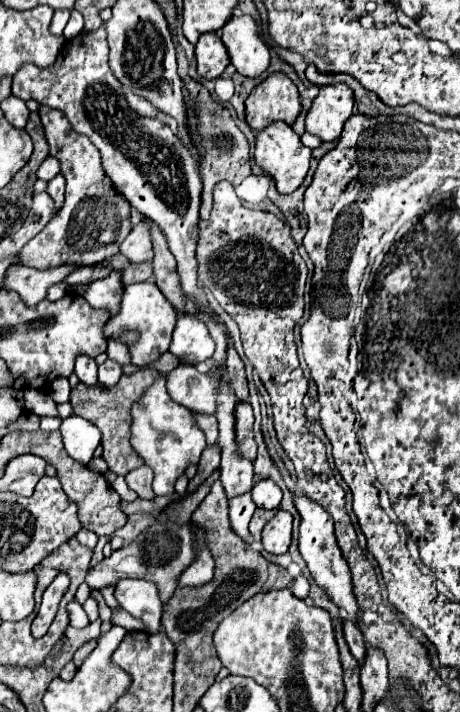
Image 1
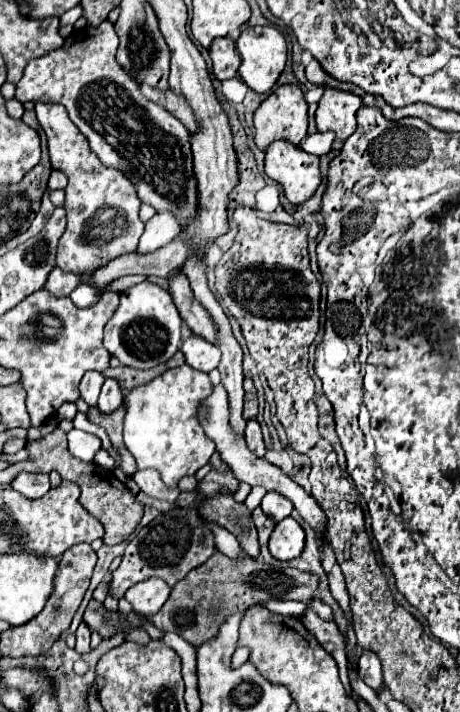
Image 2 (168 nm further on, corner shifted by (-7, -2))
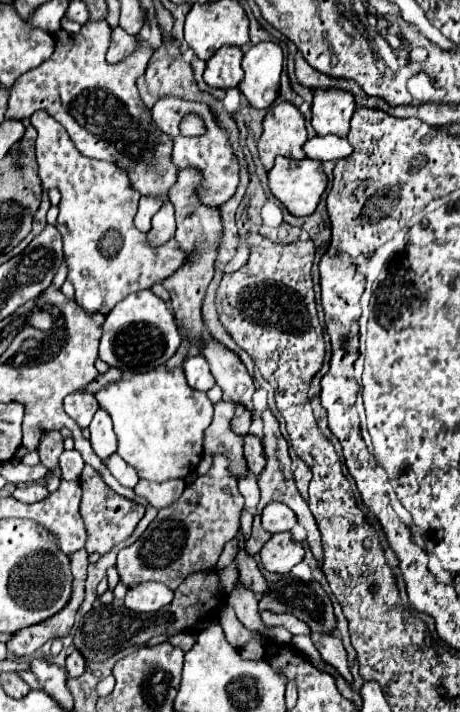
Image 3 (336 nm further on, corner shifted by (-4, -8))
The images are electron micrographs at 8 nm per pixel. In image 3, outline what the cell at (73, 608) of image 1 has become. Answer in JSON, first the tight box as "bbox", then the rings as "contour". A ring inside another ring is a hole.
{"bbox":[66,650,86,678],"contour":[[[74,650],[68,658],[66,658],[66,672],[70,678],[78,678],[86,672],[86,660],[82,658],[82,654],[78,650]]]}

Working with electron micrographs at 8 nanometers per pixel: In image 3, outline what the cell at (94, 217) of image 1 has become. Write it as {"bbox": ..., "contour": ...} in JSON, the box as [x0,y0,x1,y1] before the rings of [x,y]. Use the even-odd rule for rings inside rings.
{"bbox":[30,112,190,316],"contour":[[[34,112],[30,122],[38,132],[36,162],[40,182],[62,192],[56,228],[64,240],[68,280],[76,290],[74,300],[82,310],[106,316],[128,294],[162,284],[172,272],[190,262],[190,254],[180,250],[176,240],[154,248],[148,244],[146,234],[134,226],[140,192],[132,188],[122,168],[80,156],[64,128],[48,112]]]}

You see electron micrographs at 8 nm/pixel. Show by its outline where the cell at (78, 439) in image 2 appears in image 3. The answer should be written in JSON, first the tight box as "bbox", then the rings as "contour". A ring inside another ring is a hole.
{"bbox":[60,450,84,480],"contour":[[[64,450],[60,456],[60,472],[62,480],[78,480],[84,468],[84,460],[76,450]]]}

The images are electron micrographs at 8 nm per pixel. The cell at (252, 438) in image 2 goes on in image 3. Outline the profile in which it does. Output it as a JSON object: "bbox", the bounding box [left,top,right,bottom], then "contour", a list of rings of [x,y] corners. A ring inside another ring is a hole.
{"bbox":[244,434,266,474],"contour":[[[248,434],[244,436],[244,460],[248,464],[248,470],[252,474],[260,474],[264,470],[266,464],[266,456],[264,456],[264,448],[262,448],[262,440]]]}

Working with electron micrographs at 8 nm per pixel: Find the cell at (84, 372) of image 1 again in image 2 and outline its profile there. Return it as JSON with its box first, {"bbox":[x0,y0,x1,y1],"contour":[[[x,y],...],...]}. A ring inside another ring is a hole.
{"bbox":[79,370,105,406],"contour":[[[89,370],[81,384],[79,384],[79,390],[81,390],[81,398],[89,404],[89,406],[95,406],[97,404],[97,398],[99,398],[99,390],[103,386],[103,380],[105,376],[101,372],[95,372],[95,370]]]}

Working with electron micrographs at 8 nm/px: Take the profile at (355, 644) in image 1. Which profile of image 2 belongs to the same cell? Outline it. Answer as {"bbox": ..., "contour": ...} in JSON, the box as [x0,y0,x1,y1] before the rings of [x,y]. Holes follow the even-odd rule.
{"bbox":[357,650,383,692],"contour":[[[363,650],[359,662],[357,662],[357,674],[359,678],[371,686],[375,692],[381,690],[383,686],[383,674],[381,674],[381,666],[379,666],[379,658],[375,658],[375,654],[371,654],[371,650]]]}

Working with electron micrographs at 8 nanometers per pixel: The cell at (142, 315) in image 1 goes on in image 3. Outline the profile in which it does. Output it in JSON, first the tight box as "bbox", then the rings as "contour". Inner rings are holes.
{"bbox":[100,290,180,376],"contour":[[[140,290],[118,302],[106,316],[104,334],[100,340],[100,358],[122,372],[122,376],[132,376],[138,372],[150,372],[164,364],[180,346],[180,334],[168,306],[152,292]]]}

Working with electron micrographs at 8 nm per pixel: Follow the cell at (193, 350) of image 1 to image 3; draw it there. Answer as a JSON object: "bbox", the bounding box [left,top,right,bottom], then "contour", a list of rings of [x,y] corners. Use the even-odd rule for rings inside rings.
{"bbox":[184,356,216,392],"contour":[[[188,356],[184,360],[184,370],[186,370],[186,378],[188,378],[188,384],[194,388],[194,390],[200,390],[200,392],[208,392],[216,382],[214,382],[214,376],[208,368],[208,362],[204,360],[204,356]]]}

